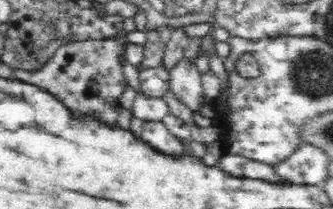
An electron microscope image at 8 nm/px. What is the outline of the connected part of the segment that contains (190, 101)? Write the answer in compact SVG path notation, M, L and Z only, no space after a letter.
M180 59L169 69L169 88L193 112L206 102L203 97L201 74L195 63Z

